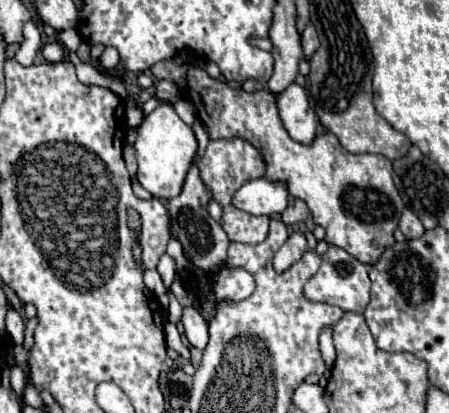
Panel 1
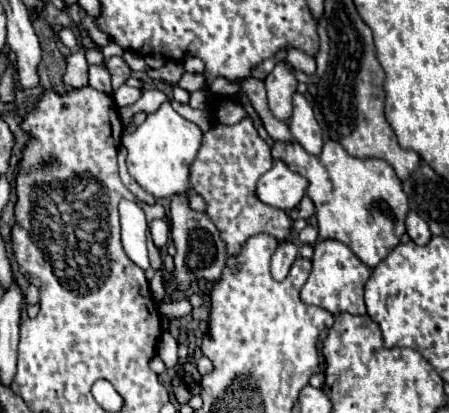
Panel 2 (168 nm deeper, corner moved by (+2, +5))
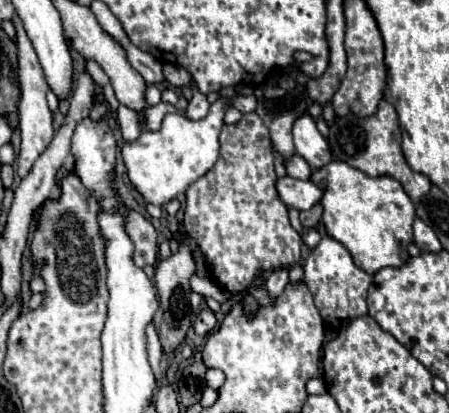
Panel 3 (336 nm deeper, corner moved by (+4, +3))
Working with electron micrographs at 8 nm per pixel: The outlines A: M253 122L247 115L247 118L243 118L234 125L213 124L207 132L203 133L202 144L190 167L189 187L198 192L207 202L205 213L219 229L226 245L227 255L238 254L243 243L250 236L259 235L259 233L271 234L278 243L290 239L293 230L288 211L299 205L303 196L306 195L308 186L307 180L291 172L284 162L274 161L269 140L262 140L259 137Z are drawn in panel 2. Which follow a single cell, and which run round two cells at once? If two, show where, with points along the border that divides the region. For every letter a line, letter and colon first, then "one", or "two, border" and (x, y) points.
A: two, border (274, 161), (257, 179), (254, 193), (264, 203), (287, 211)

